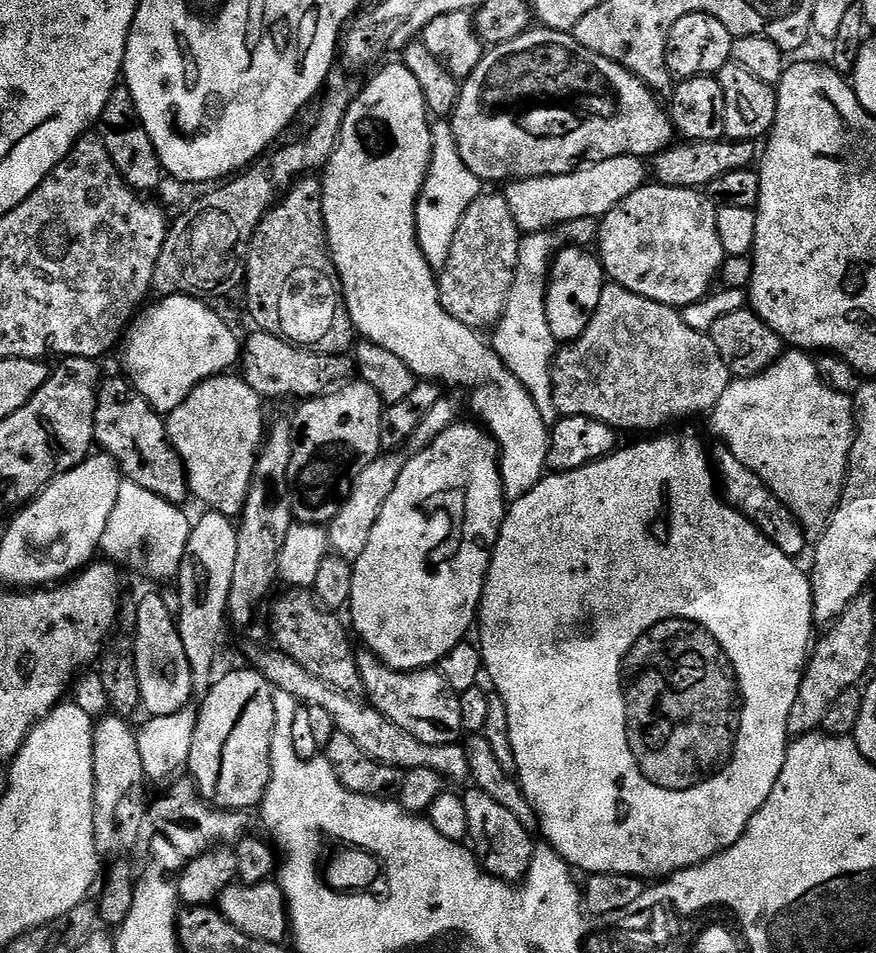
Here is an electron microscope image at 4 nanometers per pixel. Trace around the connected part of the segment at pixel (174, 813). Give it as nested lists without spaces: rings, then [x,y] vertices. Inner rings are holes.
[[[182,778],[176,783],[172,794],[162,804],[156,804],[153,808],[151,805],[148,816],[151,825],[153,822],[156,826],[155,831],[177,847],[178,853],[186,860],[196,859],[215,847],[235,845],[253,829],[254,820],[249,811],[214,808],[201,799],[193,781]]]

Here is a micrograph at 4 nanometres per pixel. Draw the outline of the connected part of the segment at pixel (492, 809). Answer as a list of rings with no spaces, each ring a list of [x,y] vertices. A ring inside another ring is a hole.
[[[475,786],[469,788],[469,792],[463,793],[466,818],[470,818],[468,835],[471,847],[479,853],[480,867],[489,872],[491,876],[496,877],[497,880],[505,882],[523,881],[532,865],[533,833],[524,829],[521,822],[518,822],[518,819],[510,810],[499,805],[494,798],[484,793],[482,789]]]

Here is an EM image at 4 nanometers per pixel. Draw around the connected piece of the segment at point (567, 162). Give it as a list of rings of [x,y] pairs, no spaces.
[[[536,26],[510,42],[497,44],[485,51],[482,62],[478,62],[476,69],[459,85],[459,96],[450,116],[450,123],[454,138],[458,142],[458,154],[462,154],[462,162],[466,162],[466,166],[480,181],[533,180],[539,176],[561,176],[573,171],[581,162],[597,164],[619,156],[651,158],[657,152],[664,151],[673,143],[674,129],[669,109],[665,105],[663,108],[656,100],[659,100],[657,93],[653,92],[647,84],[642,83],[633,72],[626,70],[620,64],[615,64],[610,58],[602,58],[598,54],[586,50],[586,46],[582,46],[576,40],[575,35],[568,32],[557,32],[554,28]]]

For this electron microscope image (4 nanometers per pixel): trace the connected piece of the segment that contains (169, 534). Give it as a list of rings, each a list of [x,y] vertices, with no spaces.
[[[129,480],[121,481],[114,510],[100,539],[101,553],[120,566],[132,563],[134,569],[159,584],[175,581],[184,558],[193,521],[184,508]]]

